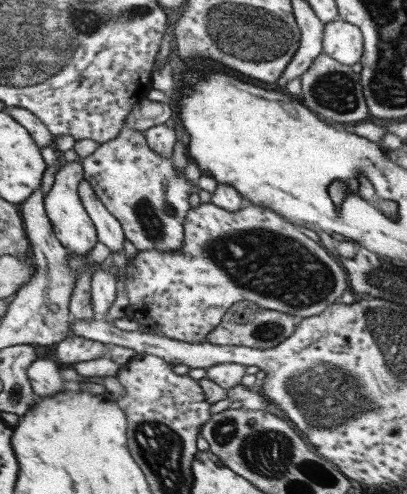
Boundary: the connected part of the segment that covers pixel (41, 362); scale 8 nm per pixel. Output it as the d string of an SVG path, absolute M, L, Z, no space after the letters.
M37 357L27 369L34 393L41 397L48 397L66 388L66 381L60 376L59 363L47 359Z

